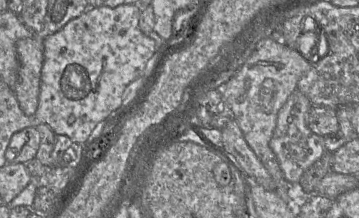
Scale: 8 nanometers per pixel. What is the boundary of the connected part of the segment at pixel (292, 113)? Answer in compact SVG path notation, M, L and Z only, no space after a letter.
M296 89L280 109L277 125L270 140L270 148L275 153L284 177L289 183L299 182L303 173L327 151L323 142L324 137L308 128L307 114L311 107L310 100Z

